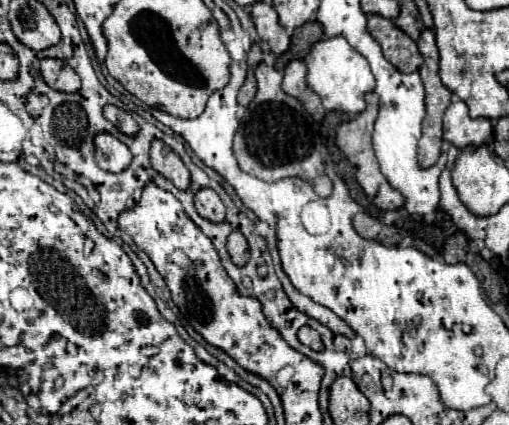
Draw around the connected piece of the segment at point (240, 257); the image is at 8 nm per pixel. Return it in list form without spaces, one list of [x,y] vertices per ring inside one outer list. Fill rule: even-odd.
[[[231,231],[231,235],[227,237],[227,251],[229,251],[235,265],[245,265],[249,259],[247,239],[239,231]]]

